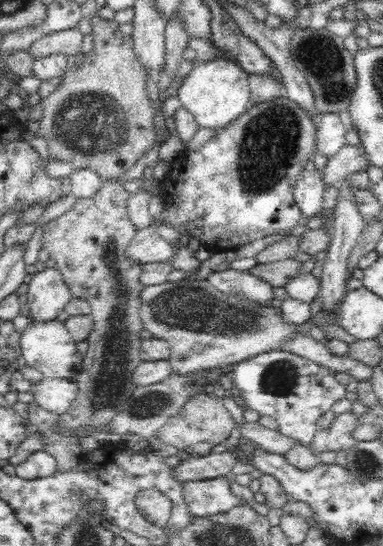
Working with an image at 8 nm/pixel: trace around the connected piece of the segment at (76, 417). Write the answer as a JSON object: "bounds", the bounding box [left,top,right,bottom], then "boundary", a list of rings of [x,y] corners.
{"bounds":[42,180,146,445],"boundary":[[[105,180],[102,186],[88,198],[79,198],[67,212],[49,220],[45,226],[42,249],[49,252],[50,258],[55,259],[56,269],[62,274],[64,282],[70,289],[72,297],[87,301],[91,308],[90,316],[93,318],[93,329],[87,337],[88,351],[83,357],[84,371],[76,385],[78,394],[71,407],[59,415],[53,429],[56,433],[82,433],[87,437],[100,440],[101,445],[122,443],[121,435],[107,428],[107,423],[123,411],[123,405],[131,399],[133,391],[137,389],[134,374],[137,365],[143,361],[141,358],[143,320],[141,320],[141,293],[146,285],[139,280],[142,265],[129,256],[127,251],[137,234],[136,226],[129,218],[127,201],[130,192],[125,189],[125,183],[117,180]]]}

